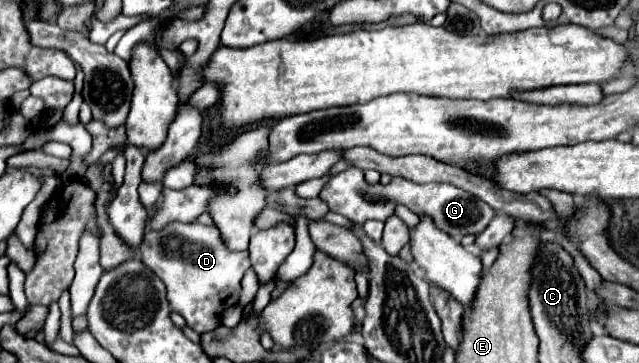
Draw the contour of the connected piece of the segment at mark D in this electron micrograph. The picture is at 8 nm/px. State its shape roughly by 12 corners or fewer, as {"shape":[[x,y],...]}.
{"shape":[[216,226],[148,230],[138,258],[198,334],[238,302],[248,252]]}

